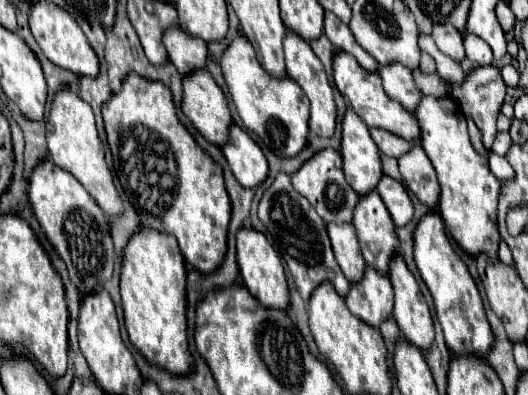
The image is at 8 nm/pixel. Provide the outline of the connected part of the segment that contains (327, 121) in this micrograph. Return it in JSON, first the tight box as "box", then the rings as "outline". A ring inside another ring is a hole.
{"box":[284,31,336,137],"outline":[[[288,31],[284,37],[284,55],[288,77],[292,77],[302,87],[302,91],[310,101],[310,131],[314,131],[318,137],[332,137],[336,131],[336,103],[320,59],[314,55],[312,47],[292,31]]]}

